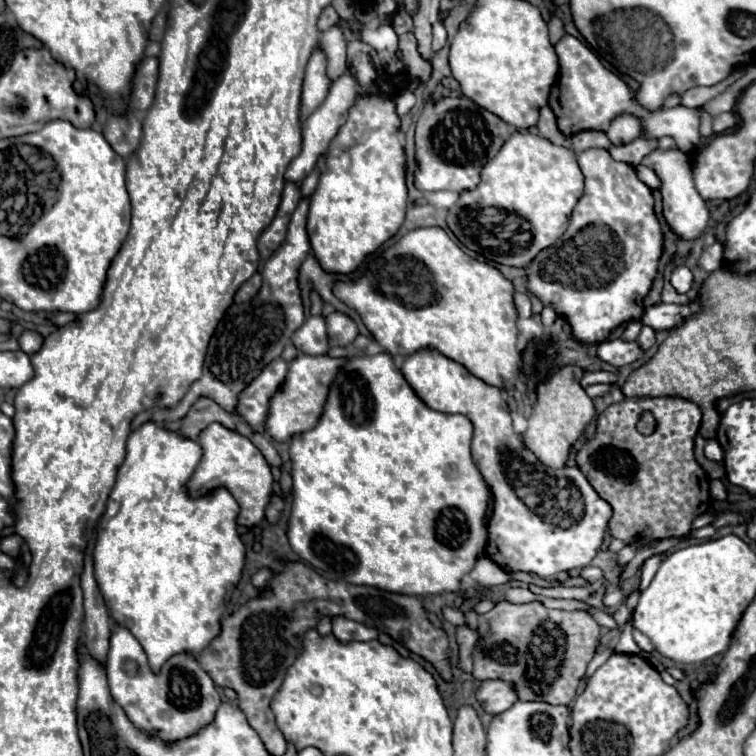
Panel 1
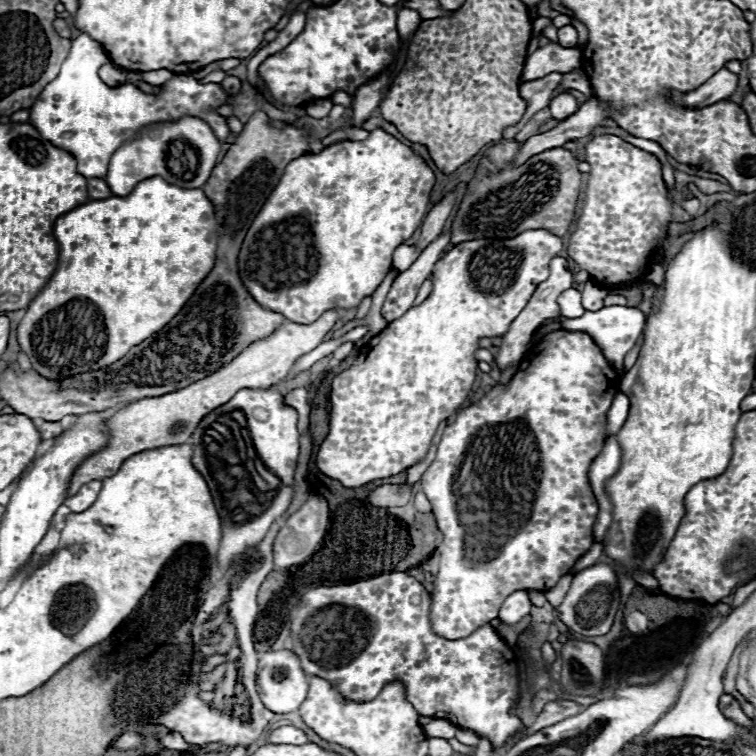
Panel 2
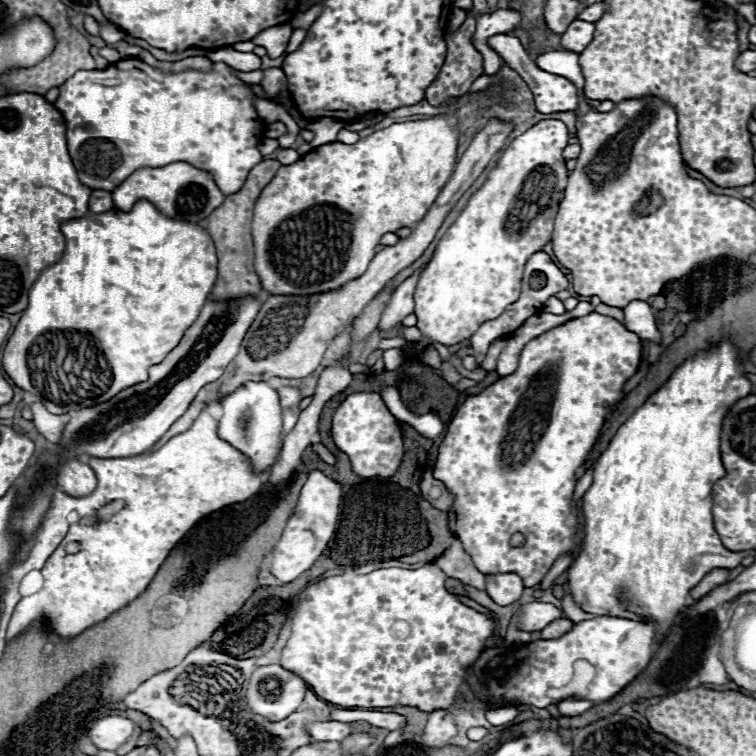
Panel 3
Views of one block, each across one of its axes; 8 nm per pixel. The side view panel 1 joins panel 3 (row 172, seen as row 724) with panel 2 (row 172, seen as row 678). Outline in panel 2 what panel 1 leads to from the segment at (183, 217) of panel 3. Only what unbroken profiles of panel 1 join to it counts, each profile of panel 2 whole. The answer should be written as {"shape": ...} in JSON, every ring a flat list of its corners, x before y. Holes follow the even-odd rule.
{"shape":[[182,118,178,122,160,122,142,130,138,140,118,148,110,158,106,184,114,196,128,196,134,186,146,178,162,176,178,188,202,188,218,162,220,142,210,126,200,118]]}

